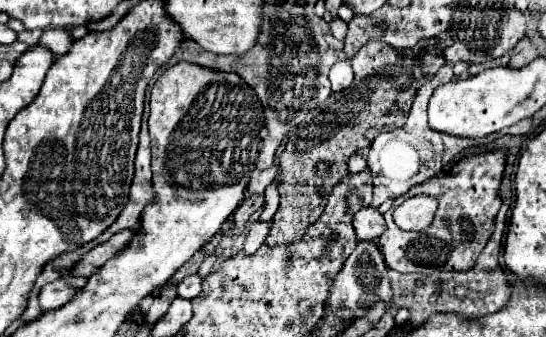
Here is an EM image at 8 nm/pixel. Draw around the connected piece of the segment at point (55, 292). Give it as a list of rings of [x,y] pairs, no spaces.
[[[52,281],[52,283],[46,283],[44,287],[42,287],[42,293],[38,295],[38,299],[40,299],[40,309],[42,311],[48,311],[48,309],[56,309],[56,307],[62,307],[62,305],[66,305],[70,299],[72,299],[72,295],[76,293],[76,289],[72,289],[72,287],[68,287],[64,281]]]

